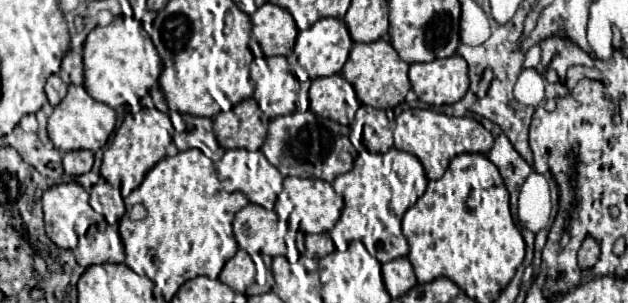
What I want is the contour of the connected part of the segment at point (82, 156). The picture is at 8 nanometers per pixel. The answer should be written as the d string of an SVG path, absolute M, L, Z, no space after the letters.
M74 150L64 154L64 172L70 176L80 176L90 172L94 164L94 154L90 150Z

